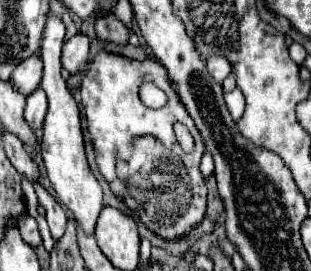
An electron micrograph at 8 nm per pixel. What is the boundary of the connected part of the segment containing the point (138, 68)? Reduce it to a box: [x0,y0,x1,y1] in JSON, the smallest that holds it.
[80,51,206,239]

